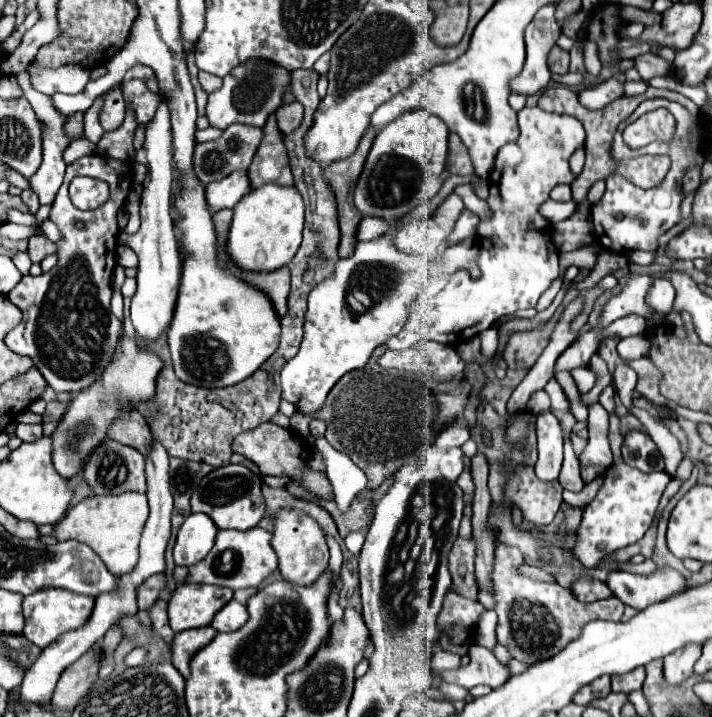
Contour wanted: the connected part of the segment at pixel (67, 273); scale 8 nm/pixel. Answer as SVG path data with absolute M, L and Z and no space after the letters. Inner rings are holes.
M89 154L83 156L79 160L75 160L73 164L67 166L65 172L65 180L51 204L51 220L57 224L59 232L61 232L61 240L57 242L57 264L41 274L41 276L23 276L21 282L7 294L7 298L19 306L23 310L23 324L19 324L15 330L11 330L5 338L5 344L23 356L29 356L33 360L33 364L39 368L39 372L43 374L43 378L47 380L47 384L55 390L55 392L71 392L77 394L79 390L89 388L95 380L101 378L103 370L109 366L109 362L115 356L115 350L119 346L119 338L123 332L123 322L119 318L113 316L111 312L111 274L113 268L117 264L115 258L115 250L117 250L117 234L119 234L119 224L117 224L117 212L125 206L127 196L131 192L131 162L127 160L113 160L109 156L101 156L101 154ZM75 176L93 176L93 178L101 178L109 184L111 188L111 196L109 200L99 206L93 212L83 212L79 208L75 208L71 204L69 198L69 184ZM77 222L83 224L83 228L77 228Z

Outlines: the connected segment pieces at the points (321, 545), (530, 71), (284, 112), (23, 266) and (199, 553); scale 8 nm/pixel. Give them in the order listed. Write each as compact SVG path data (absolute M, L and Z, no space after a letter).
M281 512L275 516L275 530L273 530L273 540L271 540L273 550L277 552L279 558L279 572L283 580L295 584L295 586L311 586L319 576L325 572L327 562L329 562L329 548L325 542L325 534L307 516L305 512Z
M555 4L543 6L525 30L527 60L525 60L521 74L517 74L509 82L509 88L513 94L531 96L531 94L547 88L547 84L551 80L551 72L547 68L547 54L555 46L555 42L561 34L553 12L555 12Z
M299 102L283 104L283 106L275 112L275 118L277 118L279 130L281 130L283 134L293 132L293 130L301 124L301 118L303 118L303 106L301 106Z
M15 252L15 254L13 254L13 262L15 262L15 266L19 268L21 274L27 274L27 272L29 272L29 266L33 264L27 252Z
M191 514L179 528L173 548L173 560L177 566L191 566L201 562L215 544L217 526L207 514Z

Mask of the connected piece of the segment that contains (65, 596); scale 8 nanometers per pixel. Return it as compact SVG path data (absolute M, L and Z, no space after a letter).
M47 588L35 594L29 594L23 600L23 616L25 616L25 628L23 628L23 636L27 640L31 640L33 644L37 644L39 648L45 648L47 644L51 644L57 636L69 632L69 630L77 630L81 628L89 616L93 614L93 606L95 600L89 596L79 596L67 590L59 590L59 588Z

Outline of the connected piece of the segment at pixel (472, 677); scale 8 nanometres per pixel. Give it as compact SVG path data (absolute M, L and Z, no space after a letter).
M471 644L471 662L465 668L453 668L453 670L439 672L441 682L459 684L467 690L477 684L487 684L491 688L497 688L499 684L505 684L507 676L509 676L509 670L493 658L491 650L479 644Z

